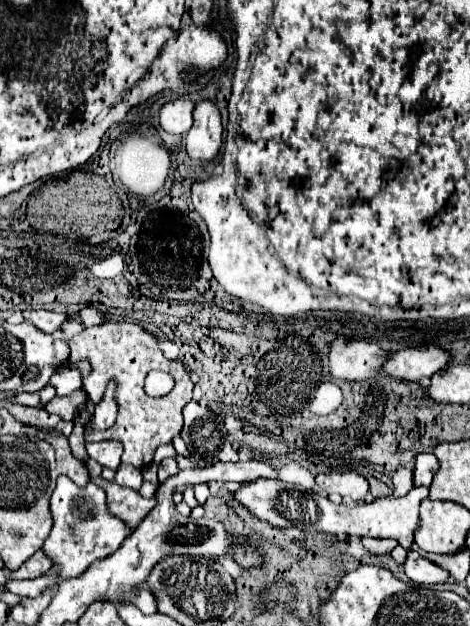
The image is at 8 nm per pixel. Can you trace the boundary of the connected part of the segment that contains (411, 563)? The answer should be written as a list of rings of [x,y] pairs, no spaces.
[[[409,551],[409,557],[405,561],[405,573],[417,585],[435,585],[435,583],[445,583],[449,579],[443,567],[421,557],[417,551]]]

